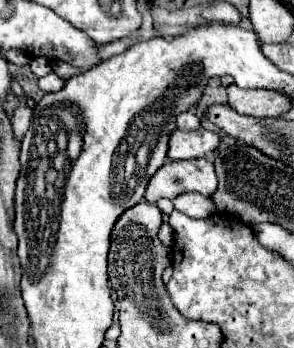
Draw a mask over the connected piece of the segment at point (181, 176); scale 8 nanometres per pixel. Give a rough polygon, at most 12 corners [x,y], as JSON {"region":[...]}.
{"region":[[208,158],[170,160],[146,188],[146,202],[184,192],[212,196]]}

